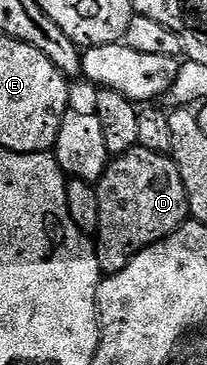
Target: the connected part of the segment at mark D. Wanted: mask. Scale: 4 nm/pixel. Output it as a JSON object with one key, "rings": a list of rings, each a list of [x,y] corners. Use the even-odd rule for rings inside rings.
{"rings":[[[137,147],[113,156],[95,186],[100,225],[94,244],[101,274],[122,271],[138,251],[166,239],[189,220],[186,187],[167,153]]]}

